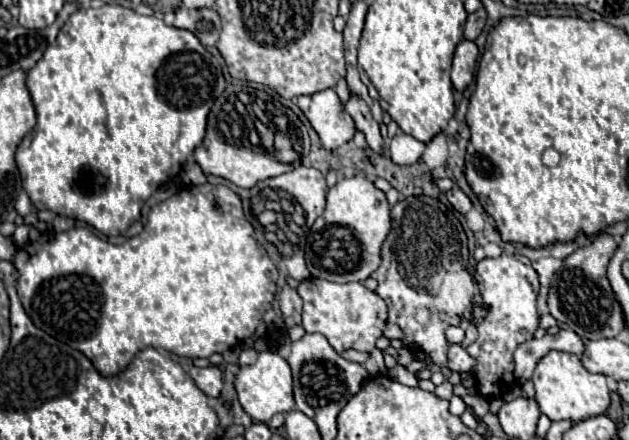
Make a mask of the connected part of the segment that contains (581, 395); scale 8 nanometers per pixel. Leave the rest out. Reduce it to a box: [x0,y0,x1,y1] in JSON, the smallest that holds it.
[532,353,610,421]

